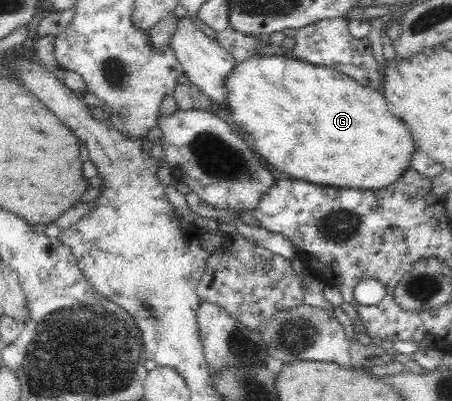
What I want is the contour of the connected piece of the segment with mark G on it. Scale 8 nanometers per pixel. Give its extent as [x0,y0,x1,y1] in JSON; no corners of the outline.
[224,53,416,189]

